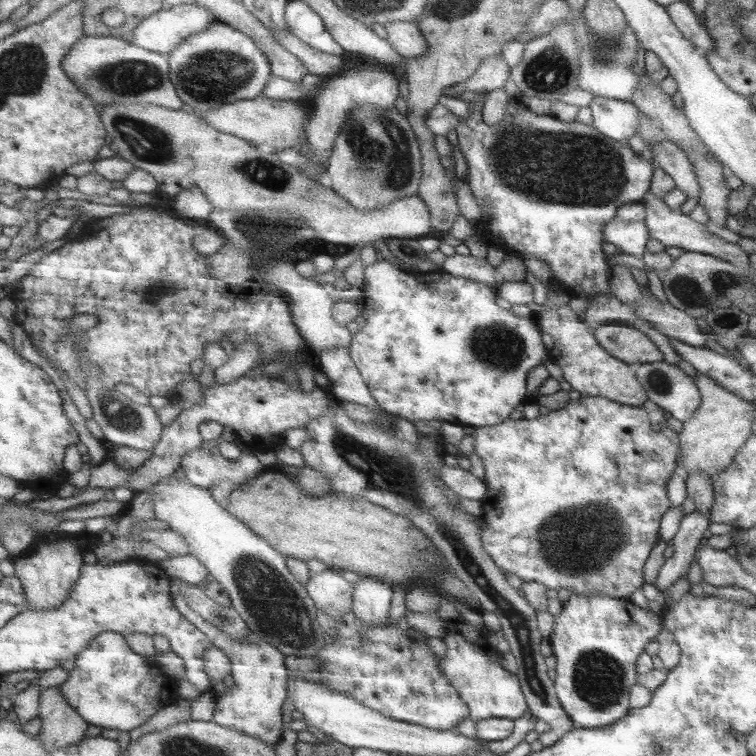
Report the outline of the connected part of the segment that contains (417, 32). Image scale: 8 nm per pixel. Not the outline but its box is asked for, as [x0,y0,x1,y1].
[385,20,431,59]

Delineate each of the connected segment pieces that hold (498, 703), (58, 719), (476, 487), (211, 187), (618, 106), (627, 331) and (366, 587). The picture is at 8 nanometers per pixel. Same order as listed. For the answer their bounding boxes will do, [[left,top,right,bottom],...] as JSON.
[[439,616,530,721],[38,687,91,752],[441,464,489,500],[102,103,433,248],[588,96,641,143],[592,323,662,366],[354,577,394,625]]

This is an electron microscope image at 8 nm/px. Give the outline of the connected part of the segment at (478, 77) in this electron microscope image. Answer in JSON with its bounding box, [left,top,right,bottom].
[463,57,511,93]

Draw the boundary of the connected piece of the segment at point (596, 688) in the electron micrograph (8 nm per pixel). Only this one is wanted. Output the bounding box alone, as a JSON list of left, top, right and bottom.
[547,593,662,728]

